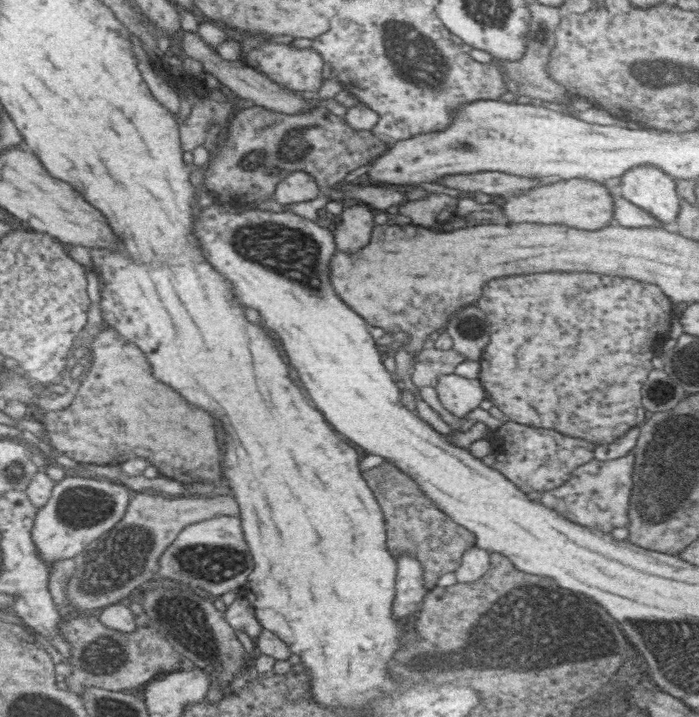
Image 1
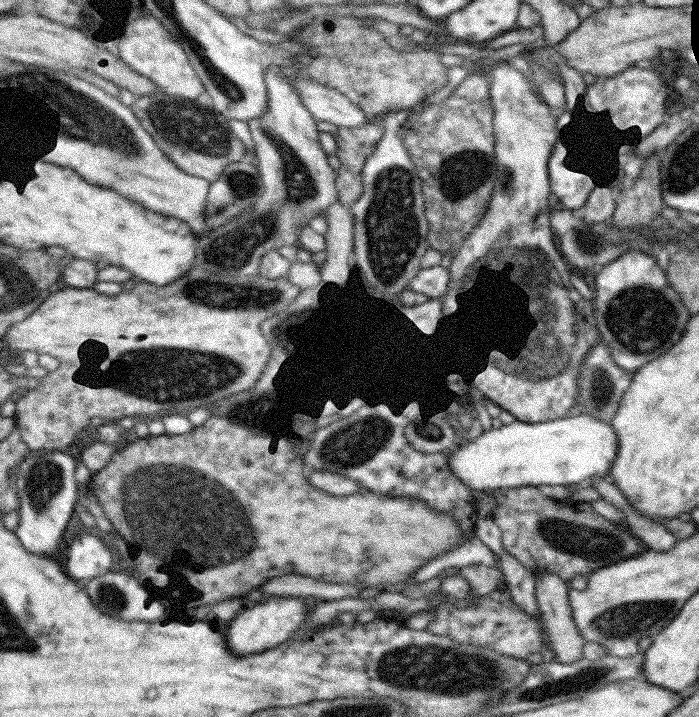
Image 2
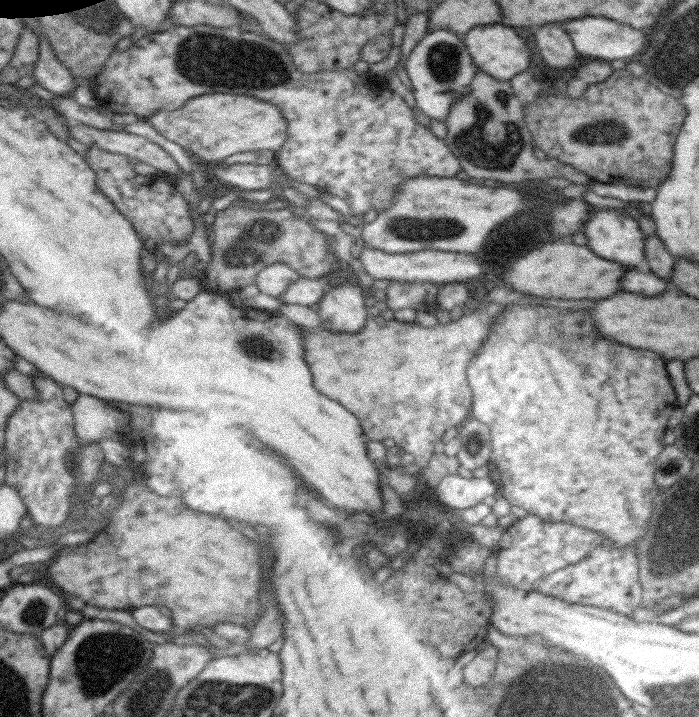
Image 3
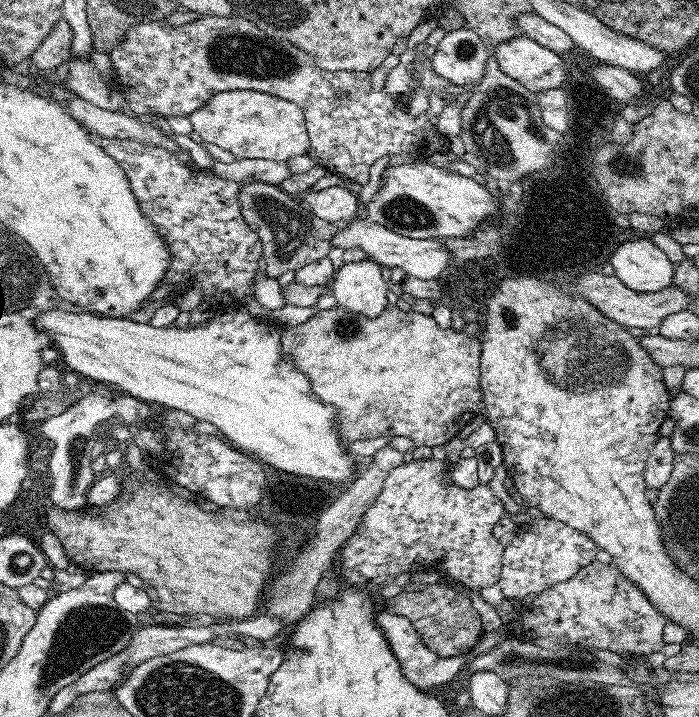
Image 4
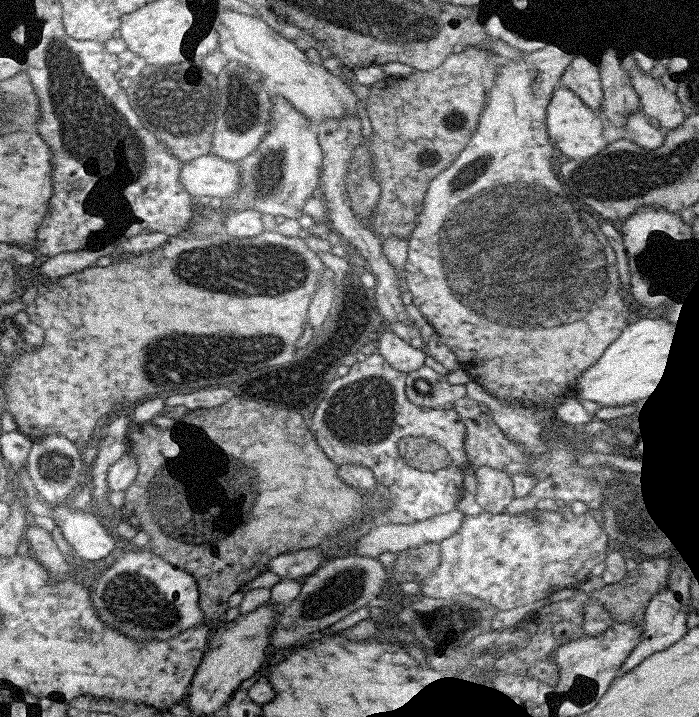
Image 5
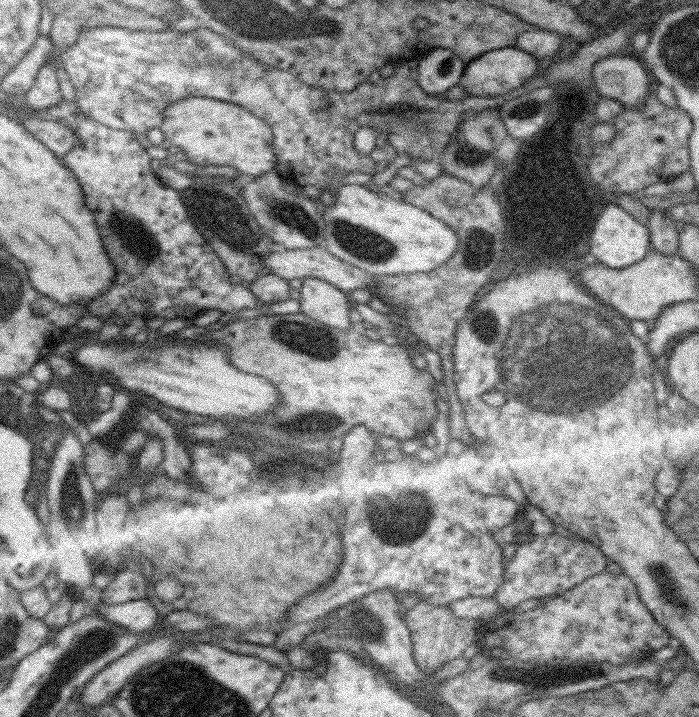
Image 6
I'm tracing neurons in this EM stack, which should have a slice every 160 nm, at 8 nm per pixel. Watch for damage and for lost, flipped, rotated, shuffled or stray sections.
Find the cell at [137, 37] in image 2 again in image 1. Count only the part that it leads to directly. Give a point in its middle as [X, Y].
[250, 3]

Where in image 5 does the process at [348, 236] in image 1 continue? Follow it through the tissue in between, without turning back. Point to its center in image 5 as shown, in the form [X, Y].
[285, 169]

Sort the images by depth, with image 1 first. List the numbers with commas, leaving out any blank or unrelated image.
1, 3, 4, 6, 5, 2

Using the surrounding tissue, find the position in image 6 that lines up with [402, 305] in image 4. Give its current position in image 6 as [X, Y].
[373, 334]

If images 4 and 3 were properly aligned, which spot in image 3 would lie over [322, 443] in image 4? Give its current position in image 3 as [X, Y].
[327, 438]

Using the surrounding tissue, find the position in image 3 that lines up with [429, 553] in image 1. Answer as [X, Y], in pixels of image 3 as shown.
[441, 644]

